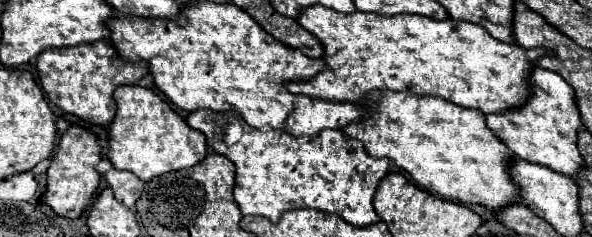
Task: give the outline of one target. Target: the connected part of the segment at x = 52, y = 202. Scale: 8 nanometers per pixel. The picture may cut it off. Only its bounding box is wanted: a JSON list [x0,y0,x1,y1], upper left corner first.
[44,126,100,218]

